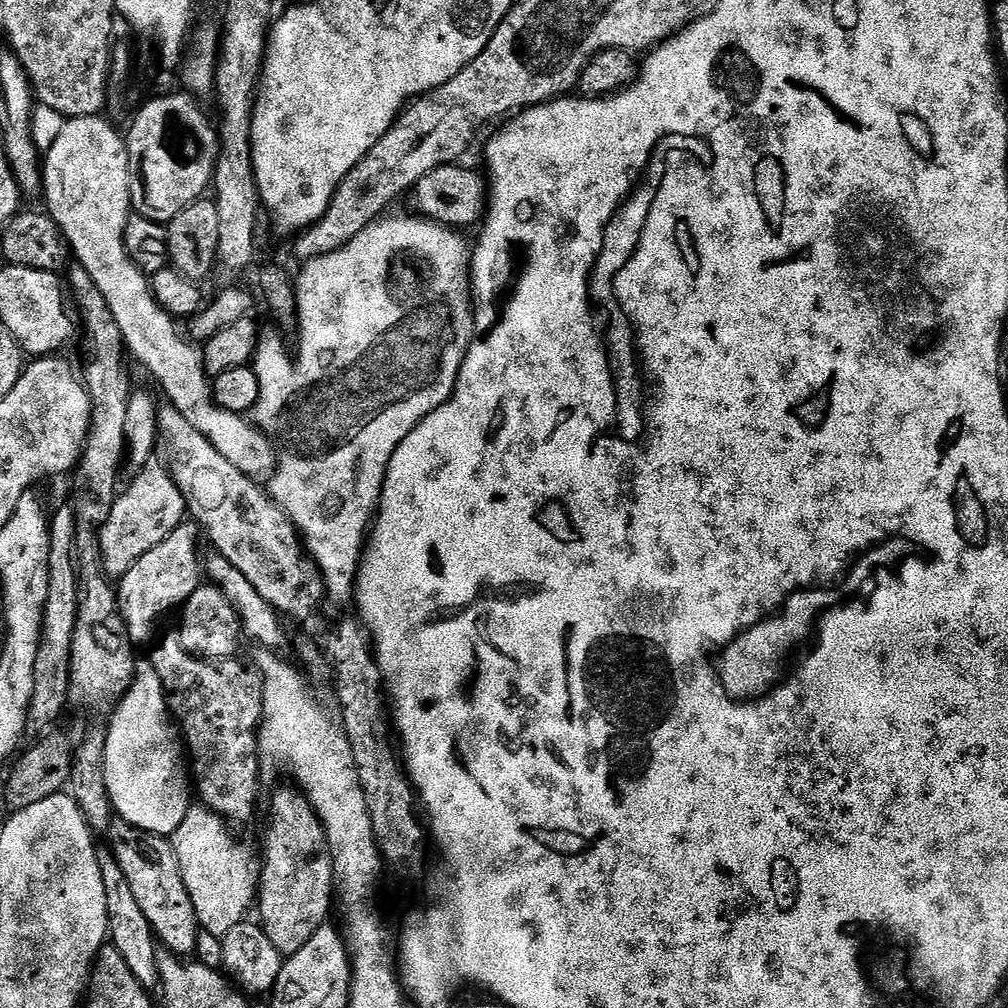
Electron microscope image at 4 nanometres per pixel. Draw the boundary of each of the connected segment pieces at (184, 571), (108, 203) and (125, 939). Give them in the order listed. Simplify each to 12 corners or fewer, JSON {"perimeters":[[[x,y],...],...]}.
{"perimeters":[[[180,524],[119,577],[133,645],[202,583],[202,532]],[[65,119],[42,200],[102,290],[125,349],[242,473],[271,437],[217,406],[201,349],[156,300],[124,235],[125,137]],[[97,847],[108,940],[157,987],[158,941],[111,849]]]}

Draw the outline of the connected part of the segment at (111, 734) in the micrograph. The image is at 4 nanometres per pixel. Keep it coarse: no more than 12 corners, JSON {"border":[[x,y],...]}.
{"border":[[140,666],[106,724],[106,790],[171,837],[190,807],[186,748]]}

